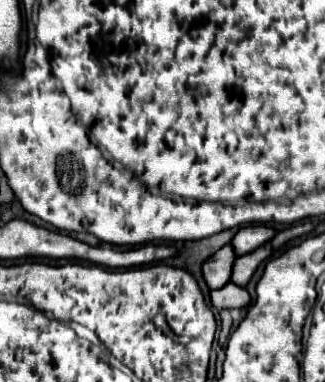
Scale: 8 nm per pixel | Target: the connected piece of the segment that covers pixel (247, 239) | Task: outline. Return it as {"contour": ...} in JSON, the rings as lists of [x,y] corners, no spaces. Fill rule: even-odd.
{"contour":[[[246,226],[242,230],[238,230],[238,234],[232,238],[230,246],[234,248],[236,256],[248,254],[256,248],[260,248],[264,242],[268,242],[276,232],[268,226]]]}

